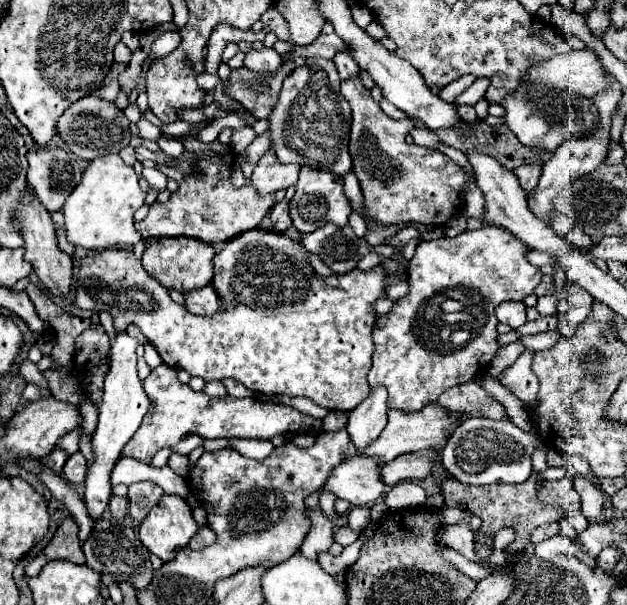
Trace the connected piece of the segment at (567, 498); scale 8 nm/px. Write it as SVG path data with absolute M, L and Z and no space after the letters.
M564 477L560 481L544 481L538 489L538 499L544 505L560 505L564 509L564 517L578 533L588 525L588 519L580 511L580 495L572 485L572 477Z

